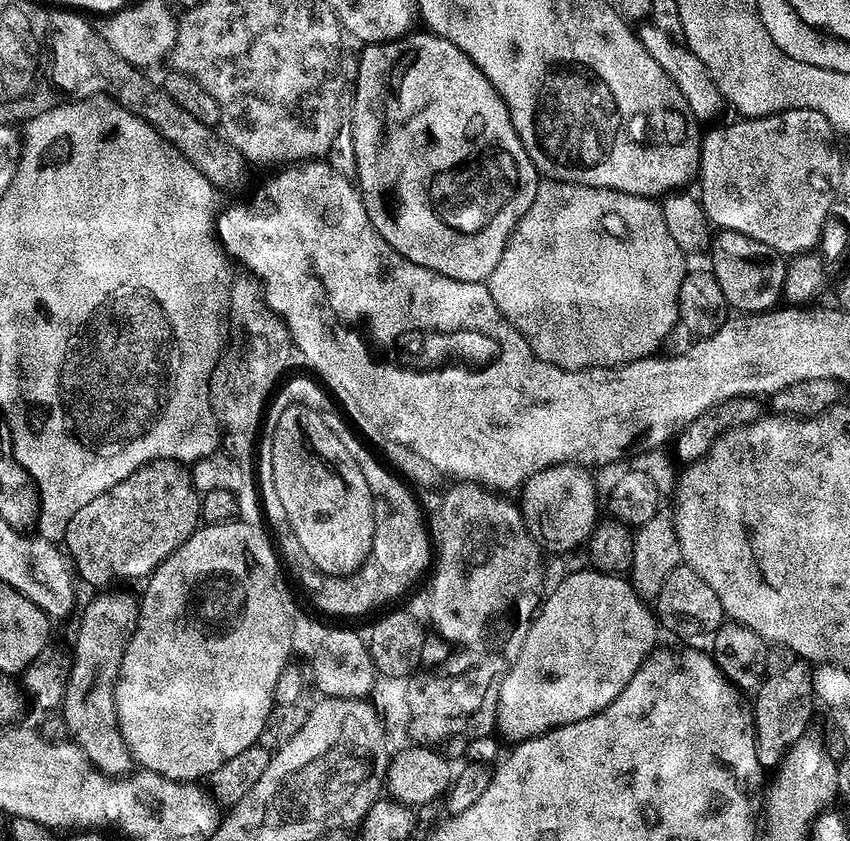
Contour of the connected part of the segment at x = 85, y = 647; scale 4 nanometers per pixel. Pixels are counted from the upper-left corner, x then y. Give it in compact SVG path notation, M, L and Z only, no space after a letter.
M110 593L93 595L96 597L84 608L72 656L70 652L62 715L71 743L80 747L93 768L111 778L120 778L133 771L134 761L118 726L116 682L126 646L136 629L140 606L135 595Z

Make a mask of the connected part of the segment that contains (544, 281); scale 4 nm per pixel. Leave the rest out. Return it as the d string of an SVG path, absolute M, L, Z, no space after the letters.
M544 178L534 194L534 202L530 202L530 210L526 210L518 226L514 226L506 242L506 250L502 250L502 258L498 258L494 274L488 276L486 283L490 290L490 298L494 298L494 306L498 306L498 310L502 310L506 319L520 331L522 338L526 338L530 350L534 350L534 354L542 358L542 362L563 368L616 368L619 364L629 364L647 356L657 355L664 348L664 339L670 334L671 327L680 322L678 294L686 275L684 258L686 252L666 230L663 210L655 199L609 188L595 188Z

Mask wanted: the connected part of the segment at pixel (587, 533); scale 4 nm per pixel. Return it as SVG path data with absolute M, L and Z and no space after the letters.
M555 464L549 468L543 468L538 474L525 480L522 485L524 497L518 500L520 512L524 515L524 524L528 532L540 545L545 553L572 552L575 548L583 549L596 529L600 512L600 500L596 497L596 480L591 471L580 467L578 464Z

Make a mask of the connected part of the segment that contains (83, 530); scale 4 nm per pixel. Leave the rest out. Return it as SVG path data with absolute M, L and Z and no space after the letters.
M181 461L143 464L130 478L122 478L118 486L98 494L94 502L86 502L70 518L62 544L75 575L96 588L92 590L107 589L111 580L143 581L201 527L200 498L189 469Z

